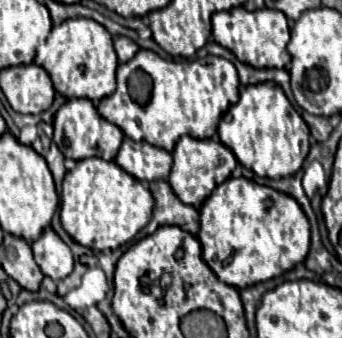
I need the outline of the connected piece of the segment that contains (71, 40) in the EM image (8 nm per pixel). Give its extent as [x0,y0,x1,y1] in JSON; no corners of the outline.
[34,18,118,100]

